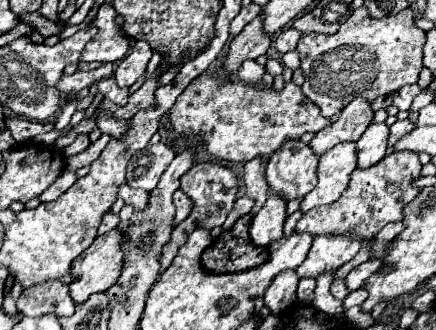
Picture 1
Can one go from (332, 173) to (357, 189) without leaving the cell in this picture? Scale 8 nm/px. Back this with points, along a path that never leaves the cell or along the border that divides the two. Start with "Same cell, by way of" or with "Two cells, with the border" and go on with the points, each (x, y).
Two cells, with the border (304, 213), (323, 205), (330, 205), (338, 200), (342, 192), (348, 187), (350, 176), (357, 167)

